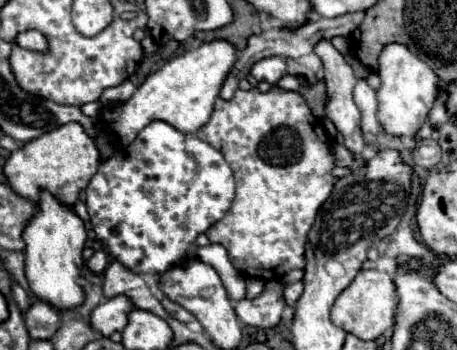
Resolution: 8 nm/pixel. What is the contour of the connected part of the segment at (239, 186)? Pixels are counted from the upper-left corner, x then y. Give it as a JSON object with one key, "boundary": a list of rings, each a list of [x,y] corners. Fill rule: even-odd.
{"boundary":[[[272,85],[268,93],[260,93],[258,89],[236,89],[230,101],[224,101],[220,97],[216,99],[210,121],[200,127],[196,135],[224,155],[236,179],[236,197],[232,201],[232,207],[228,209],[224,219],[220,219],[220,223],[214,223],[206,231],[210,243],[222,245],[228,251],[232,265],[244,277],[276,281],[292,269],[302,269],[306,235],[314,223],[316,211],[328,199],[334,187],[332,141],[324,133],[320,119],[312,115],[304,97],[296,91],[286,91],[278,85]]]}

